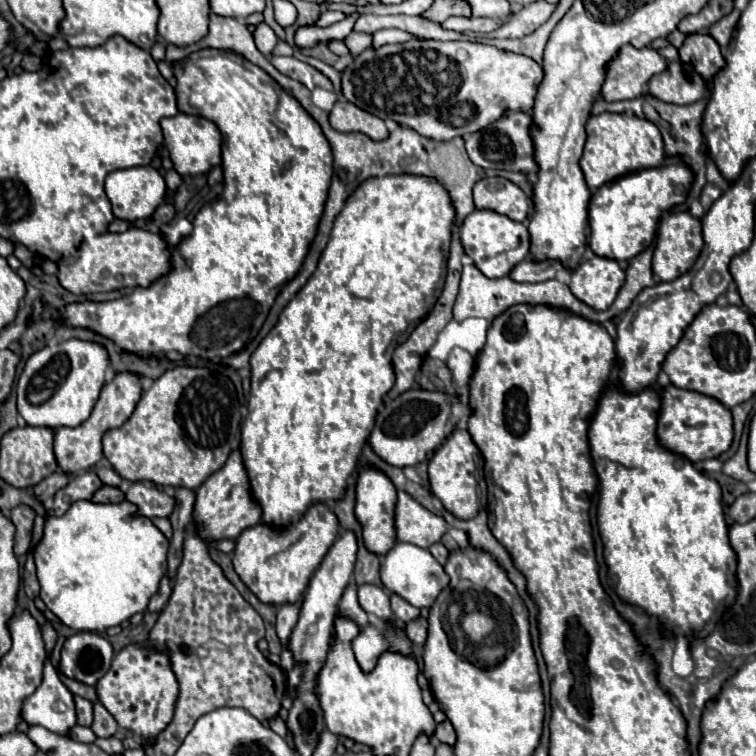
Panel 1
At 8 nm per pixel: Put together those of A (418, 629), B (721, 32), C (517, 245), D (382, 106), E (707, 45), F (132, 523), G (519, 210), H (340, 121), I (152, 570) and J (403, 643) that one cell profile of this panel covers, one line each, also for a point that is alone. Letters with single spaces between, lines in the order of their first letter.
A
B
C
D
E
F I
G
H
J

